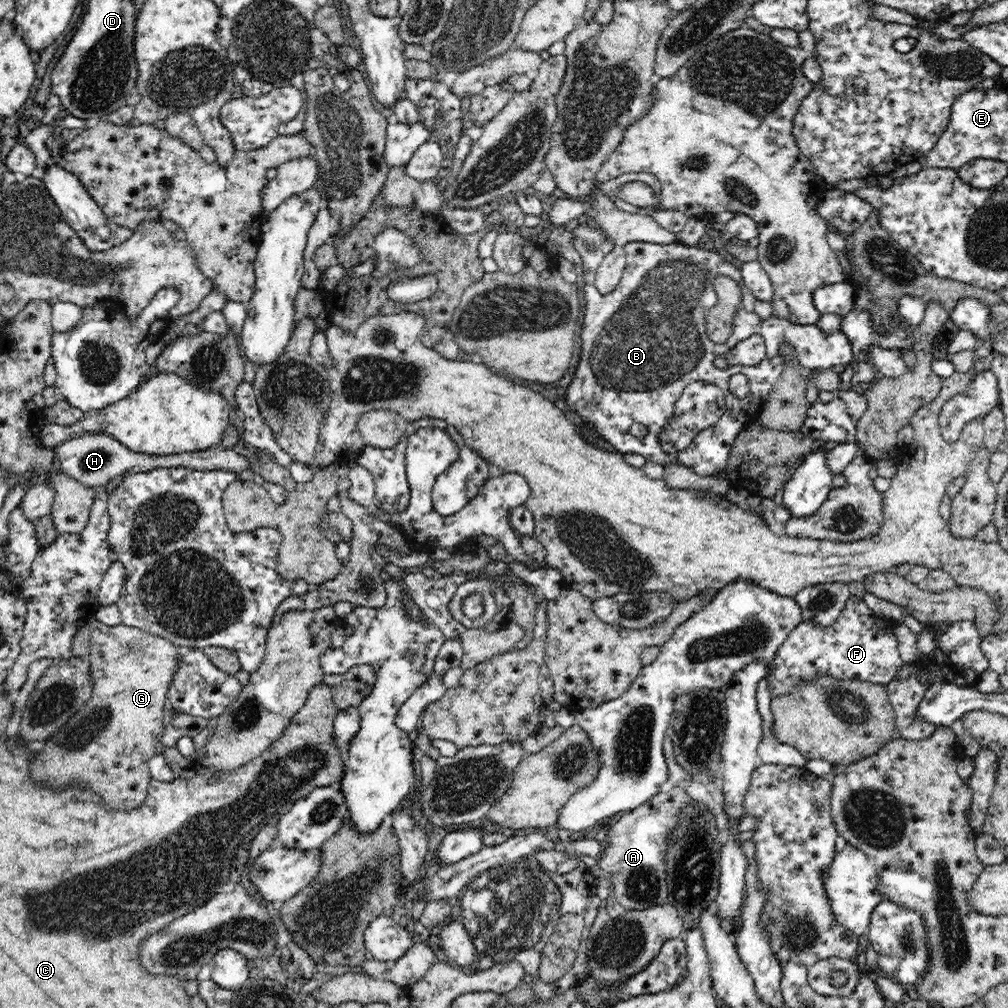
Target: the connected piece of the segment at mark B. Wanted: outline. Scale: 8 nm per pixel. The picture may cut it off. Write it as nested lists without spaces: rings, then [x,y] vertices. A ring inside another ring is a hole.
[[[557,194],[549,210],[549,220],[561,226],[570,220],[582,219],[580,226],[574,229],[572,246],[580,253],[583,262],[584,296],[586,301],[586,315],[582,331],[579,338],[582,340],[582,355],[576,374],[565,391],[565,401],[570,410],[577,412],[586,425],[594,427],[601,438],[614,446],[615,450],[622,454],[641,454],[646,460],[656,462],[663,467],[668,464],[683,464],[690,466],[700,476],[710,476],[723,474],[727,465],[728,457],[736,436],[745,430],[753,421],[758,420],[759,412],[774,382],[782,376],[786,370],[786,363],[780,355],[779,346],[788,343],[796,352],[796,359],[808,370],[816,369],[837,369],[846,365],[852,365],[858,358],[858,353],[854,350],[848,337],[838,330],[836,333],[826,335],[815,325],[796,325],[788,320],[770,317],[761,319],[758,314],[742,312],[736,314],[733,323],[733,332],[726,343],[714,343],[706,333],[705,311],[713,308],[717,304],[717,294],[714,291],[714,278],[727,276],[738,283],[741,292],[748,294],[748,306],[754,306],[756,298],[748,290],[746,283],[741,277],[740,269],[728,258],[722,257],[715,249],[700,248],[698,246],[688,246],[676,240],[670,244],[658,244],[651,242],[627,242],[624,246],[626,253],[626,268],[623,270],[622,278],[618,286],[610,294],[602,295],[595,285],[595,274],[603,258],[615,245],[610,237],[598,225],[588,219],[586,214],[592,208],[593,199],[574,199],[562,197]],[[759,334],[765,339],[767,358],[759,366],[738,366],[730,368],[717,368],[714,365],[715,359],[721,355],[726,355],[730,348],[734,348],[739,342],[743,342],[751,335]],[[734,374],[744,374],[752,384],[752,393],[746,398],[738,398],[729,391],[729,378]],[[694,381],[706,381],[714,384],[724,391],[725,411],[715,426],[710,426],[706,430],[696,434],[691,445],[683,451],[676,453],[664,452],[660,447],[659,435],[669,424],[670,418],[675,414],[674,404],[680,398],[683,390]]]

